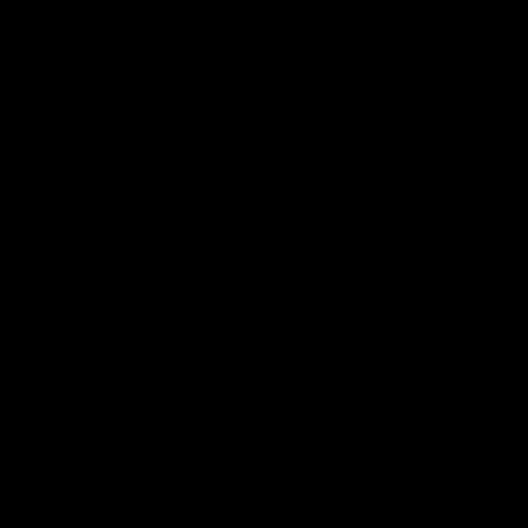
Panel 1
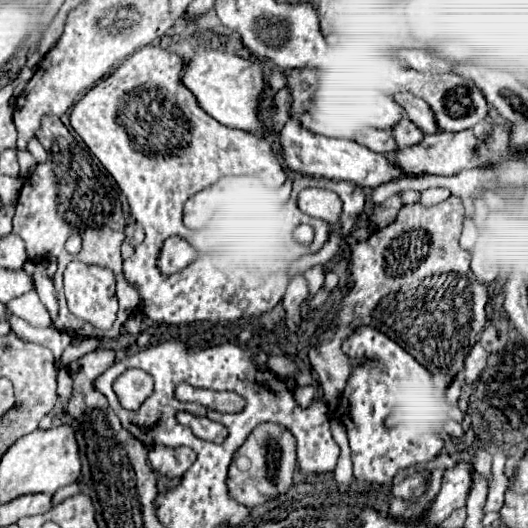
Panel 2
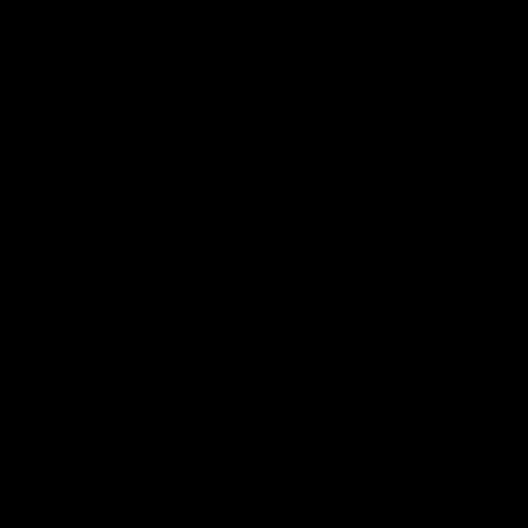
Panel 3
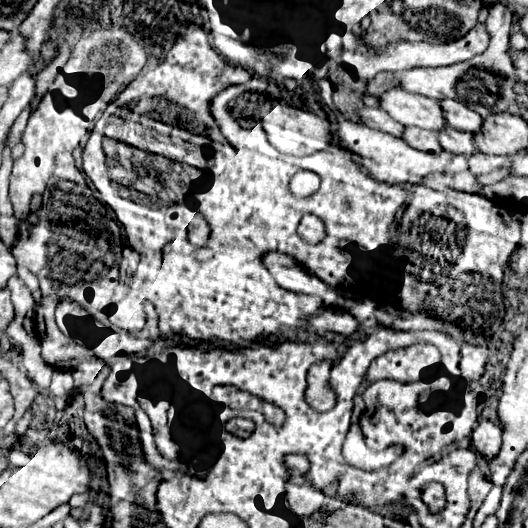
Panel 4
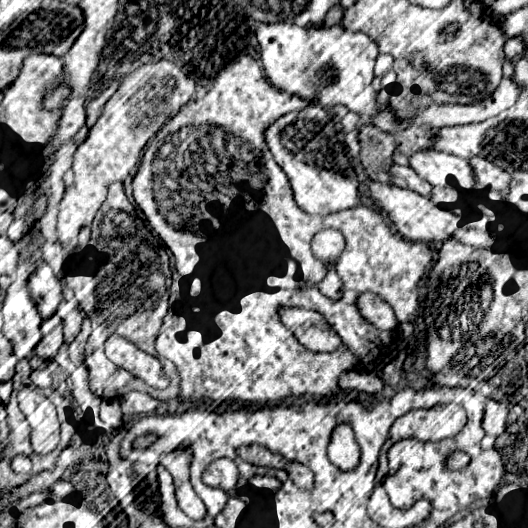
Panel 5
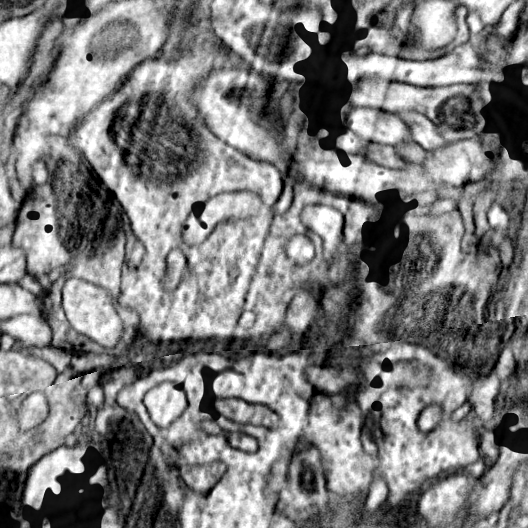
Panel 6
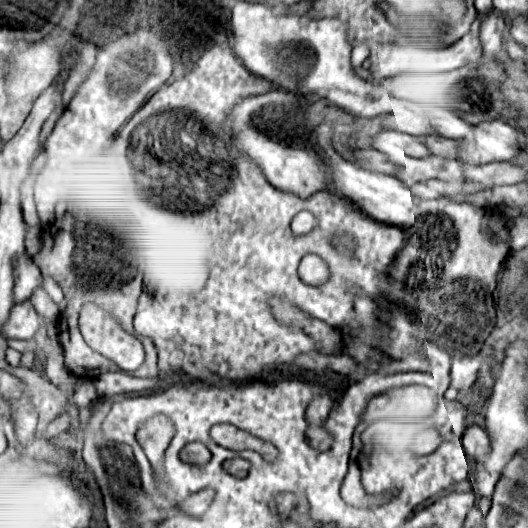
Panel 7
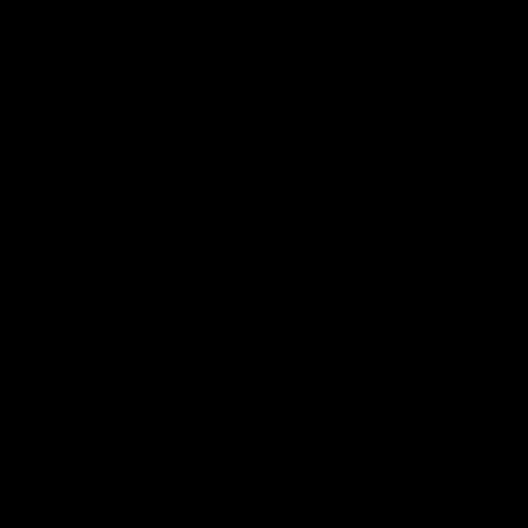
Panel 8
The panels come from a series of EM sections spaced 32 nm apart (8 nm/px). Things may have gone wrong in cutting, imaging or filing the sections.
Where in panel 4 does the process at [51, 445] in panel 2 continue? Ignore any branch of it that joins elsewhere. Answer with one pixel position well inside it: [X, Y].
[43, 474]

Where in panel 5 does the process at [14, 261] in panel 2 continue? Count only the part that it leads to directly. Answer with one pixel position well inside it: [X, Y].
[45, 288]

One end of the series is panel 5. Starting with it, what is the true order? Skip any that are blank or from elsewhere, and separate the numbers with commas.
5, 4, 7, 6, 2

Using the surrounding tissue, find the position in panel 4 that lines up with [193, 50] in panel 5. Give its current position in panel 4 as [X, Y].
[145, 21]

